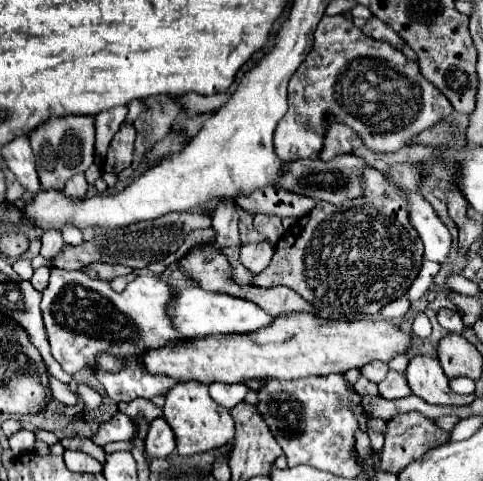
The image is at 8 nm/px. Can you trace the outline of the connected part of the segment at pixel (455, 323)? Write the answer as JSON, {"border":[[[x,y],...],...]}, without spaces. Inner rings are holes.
{"border":[[[439,309],[437,311],[437,321],[449,333],[461,333],[465,329],[465,325],[461,321],[461,315],[455,309]]]}

